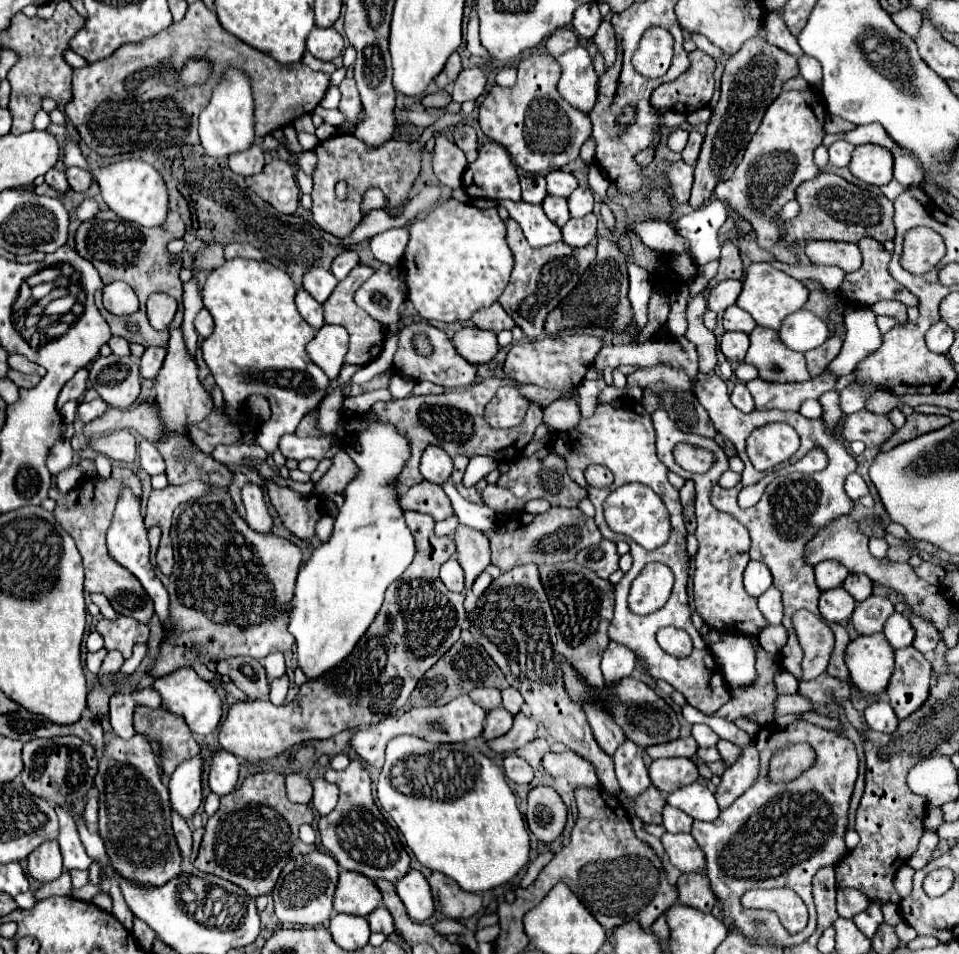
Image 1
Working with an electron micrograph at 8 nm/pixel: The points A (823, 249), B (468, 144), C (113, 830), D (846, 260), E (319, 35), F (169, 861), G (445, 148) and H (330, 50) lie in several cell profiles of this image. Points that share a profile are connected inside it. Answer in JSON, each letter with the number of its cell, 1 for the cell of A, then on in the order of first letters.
{"A":1,"B":2,"C":3,"D":1,"E":4,"F":3,"G":5,"H":4}

